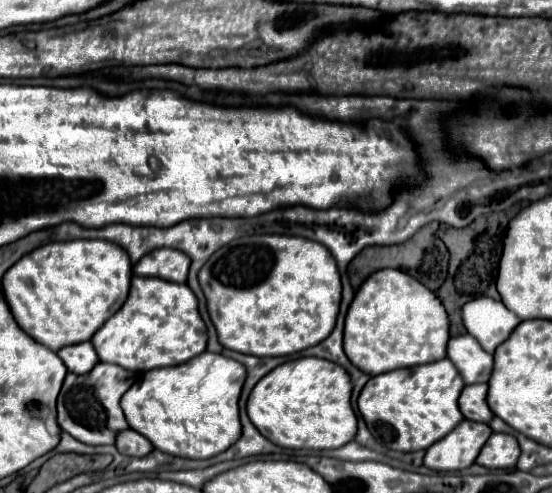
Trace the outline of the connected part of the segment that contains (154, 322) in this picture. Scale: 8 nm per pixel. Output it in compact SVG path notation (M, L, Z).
M133 276L127 304L121 306L121 310L113 314L107 320L107 324L103 324L101 330L95 332L91 342L97 348L101 362L111 362L133 372L145 372L145 370L163 368L163 366L177 366L203 354L207 348L207 326L199 314L197 296L187 284L169 284L157 278Z

